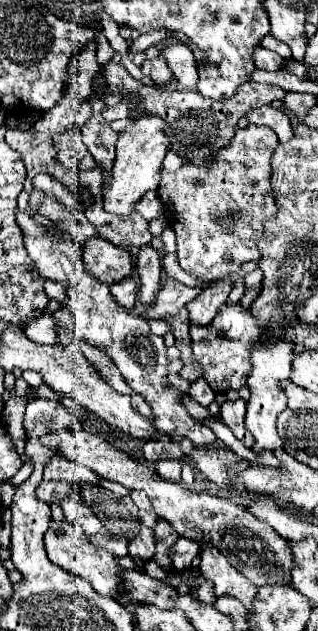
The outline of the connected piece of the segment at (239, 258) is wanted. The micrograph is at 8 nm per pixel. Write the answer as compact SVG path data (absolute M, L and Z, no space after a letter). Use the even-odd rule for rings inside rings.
M259 125L239 129L231 143L217 151L211 167L183 165L177 173L161 169L159 199L163 203L163 217L177 235L177 257L181 269L193 273L209 283L225 275L233 275L247 261L257 261L259 237L263 235L263 221L275 217L277 205L271 191L271 157L279 145L275 131ZM239 209L241 219L237 229L225 233L217 223L221 213Z

